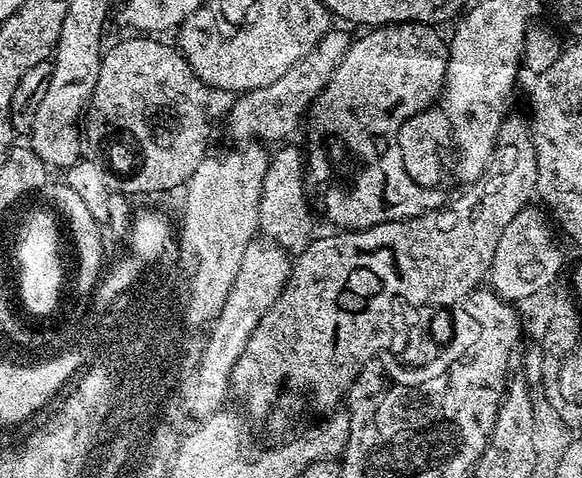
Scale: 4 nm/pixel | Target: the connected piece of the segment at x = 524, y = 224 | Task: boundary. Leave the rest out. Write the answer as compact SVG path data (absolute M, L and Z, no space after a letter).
M539 206L523 207L514 215L498 239L489 271L491 288L501 299L519 303L546 288L549 290L559 280L564 255L556 235L551 218Z

